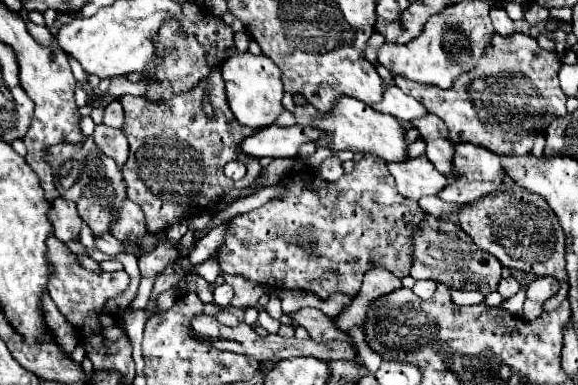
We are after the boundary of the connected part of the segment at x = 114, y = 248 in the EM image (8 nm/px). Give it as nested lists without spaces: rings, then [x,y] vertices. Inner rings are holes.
[[[102,233],[100,237],[96,237],[96,239],[94,239],[94,243],[96,243],[96,249],[98,249],[98,251],[108,253],[108,255],[124,253],[124,245],[122,245],[116,237],[112,237],[110,233]]]

